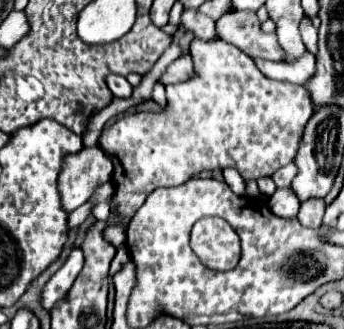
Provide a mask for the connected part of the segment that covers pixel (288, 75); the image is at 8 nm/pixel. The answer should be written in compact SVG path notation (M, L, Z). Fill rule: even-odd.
M304 53L302 57L292 62L269 61L256 57L254 63L268 77L278 79L278 81L292 81L298 85L304 85L316 73L316 65L314 65L316 57L312 53Z

